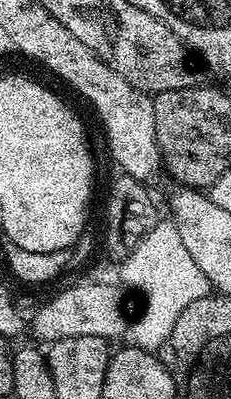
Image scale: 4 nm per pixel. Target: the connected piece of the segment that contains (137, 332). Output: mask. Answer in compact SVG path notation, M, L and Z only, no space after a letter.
M175 227L161 228L160 233L160 265L156 261L144 261L144 257L140 251L133 251L129 257L125 257L119 266L120 273L124 276L123 284L129 290L141 289L144 292L144 306L140 309L140 314L135 314L134 320L129 324L126 334L126 341L129 346L137 349L147 349L156 351L164 344L164 340L170 335L170 331L174 331L174 323L178 323L178 315L182 315L182 311L186 311L186 307L190 307L192 301L207 296L210 291L208 280L202 275L201 268L198 267L194 259L190 258L190 253L186 247L182 246L181 236Z

